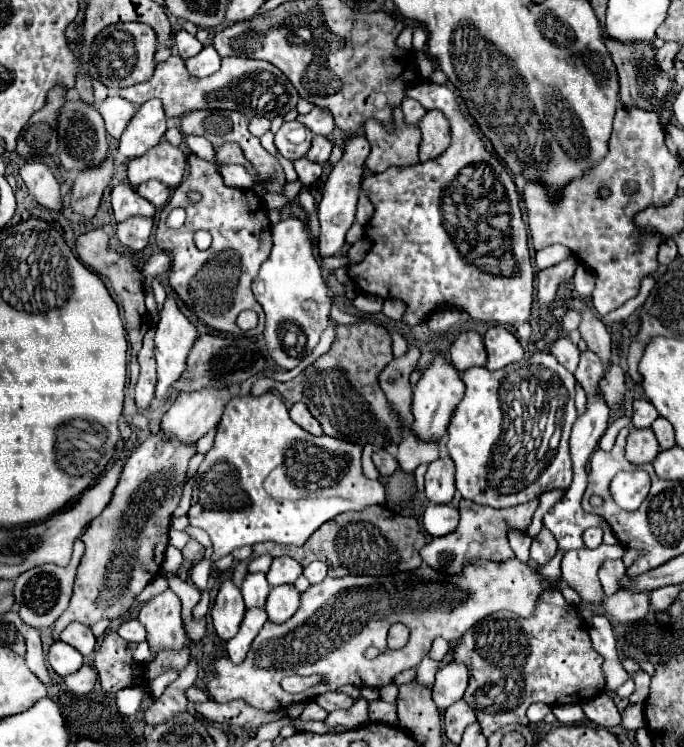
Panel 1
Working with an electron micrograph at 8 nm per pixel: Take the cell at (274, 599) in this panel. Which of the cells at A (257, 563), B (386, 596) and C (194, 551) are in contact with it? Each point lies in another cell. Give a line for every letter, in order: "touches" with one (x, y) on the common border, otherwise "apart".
A: apart
B: touches (290, 616)
C: apart

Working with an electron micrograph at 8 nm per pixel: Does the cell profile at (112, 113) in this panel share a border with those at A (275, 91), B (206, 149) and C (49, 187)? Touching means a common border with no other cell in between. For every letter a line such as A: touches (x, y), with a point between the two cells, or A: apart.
A: touches (127, 99)
B: apart
C: apart

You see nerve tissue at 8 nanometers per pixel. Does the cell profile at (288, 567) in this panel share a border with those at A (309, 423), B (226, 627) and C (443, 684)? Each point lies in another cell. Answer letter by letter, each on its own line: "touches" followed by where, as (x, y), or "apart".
A: apart
B: apart
C: apart

